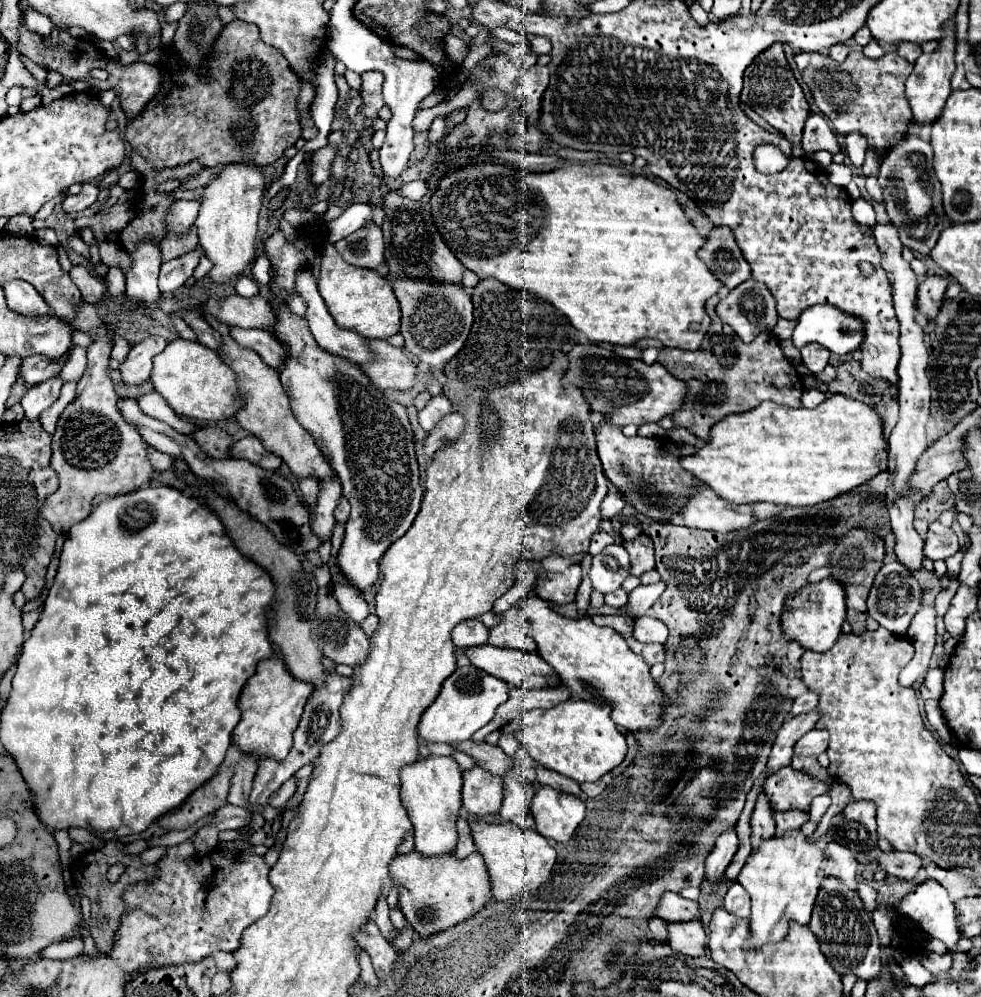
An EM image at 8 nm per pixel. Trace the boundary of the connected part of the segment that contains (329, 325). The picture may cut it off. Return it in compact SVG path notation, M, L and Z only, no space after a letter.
M309 269L301 271L301 275L297 275L297 291L299 291L299 295L307 301L307 315L305 315L305 317L307 317L307 321L309 321L309 329L311 329L315 341L317 341L325 351L331 351L331 353L335 353L335 355L341 355L341 357L345 357L345 359L349 359L349 361L353 361L353 363L357 363L357 365L365 365L365 363L371 363L371 361L375 359L373 349L369 347L369 339L367 339L367 337L359 335L359 333L353 331L353 329L337 327L337 323L333 321L331 313L327 311L327 305L325 305L323 297L321 297L319 291L317 291L317 279L313 277L313 273L311 273Z

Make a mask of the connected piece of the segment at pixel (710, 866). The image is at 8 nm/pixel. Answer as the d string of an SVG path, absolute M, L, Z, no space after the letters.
M725 831L717 841L713 851L709 853L705 861L705 875L709 885L719 885L725 877L725 869L729 867L733 855L737 851L737 835L735 831Z

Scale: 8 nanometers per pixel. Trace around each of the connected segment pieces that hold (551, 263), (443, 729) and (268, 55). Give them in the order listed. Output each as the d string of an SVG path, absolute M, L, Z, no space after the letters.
M481 161L481 163L473 163L473 165L465 165L465 167L447 171L439 179L439 185L433 191L429 205L431 205L433 223L435 223L437 231L441 233L445 245L455 253L455 257L469 271L473 271L479 279L495 277L497 281L505 283L507 287L531 291L533 295L553 303L553 307L557 307L571 321L571 325L591 341L605 341L605 343L613 343L613 345L633 345L635 341L639 341L643 337L651 337L651 339L659 339L665 347L695 351L701 345L701 339L711 325L711 319L705 313L705 301L721 289L721 283L717 281L717 277L713 277L713 273L697 257L697 249L703 247L705 237L701 237L695 231L695 227L685 219L675 193L669 187L657 185L643 175L631 175L629 171L625 173L623 167L613 167L613 165L603 165L603 163L563 165L561 169L553 169L547 173L527 173L515 165Z
M473 665L457 667L457 671L451 677L447 677L445 683L441 685L441 691L435 697L435 701L421 715L417 725L419 739L423 739L425 743L447 743L447 745L467 741L475 731L479 731L495 717L495 709L501 703L505 703L507 695L509 687L501 679Z
M235 19L223 27L219 39L215 41L213 57L207 65L207 71L211 73L209 79L197 79L193 71L181 67L181 61L173 53L163 53L159 67L163 73L163 85L159 93L153 97L153 101L149 101L137 119L127 123L127 141L155 169L177 167L193 159L199 159L205 167L241 161L251 161L257 167L265 167L275 163L283 151L293 147L301 137L301 123L297 113L297 99L301 89L299 79L283 55L261 41L259 29L253 23Z

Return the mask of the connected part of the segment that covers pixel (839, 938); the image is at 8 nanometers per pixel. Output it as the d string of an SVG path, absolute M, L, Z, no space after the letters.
M825 875L821 889L815 899L813 915L809 929L819 939L821 951L827 955L827 961L839 975L853 973L863 981L879 977L881 973L881 945L873 925L871 913L863 907L863 901L857 891L849 889L841 879Z

